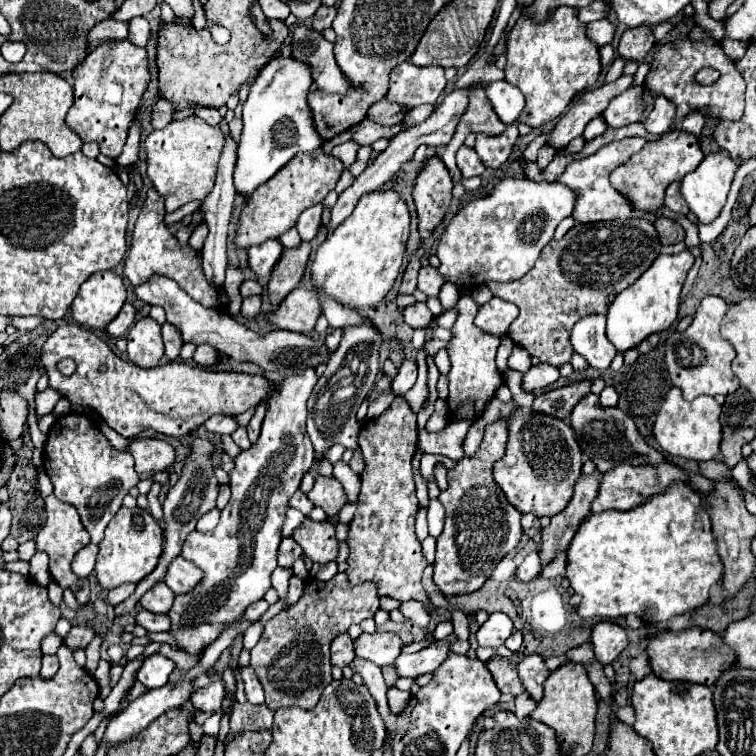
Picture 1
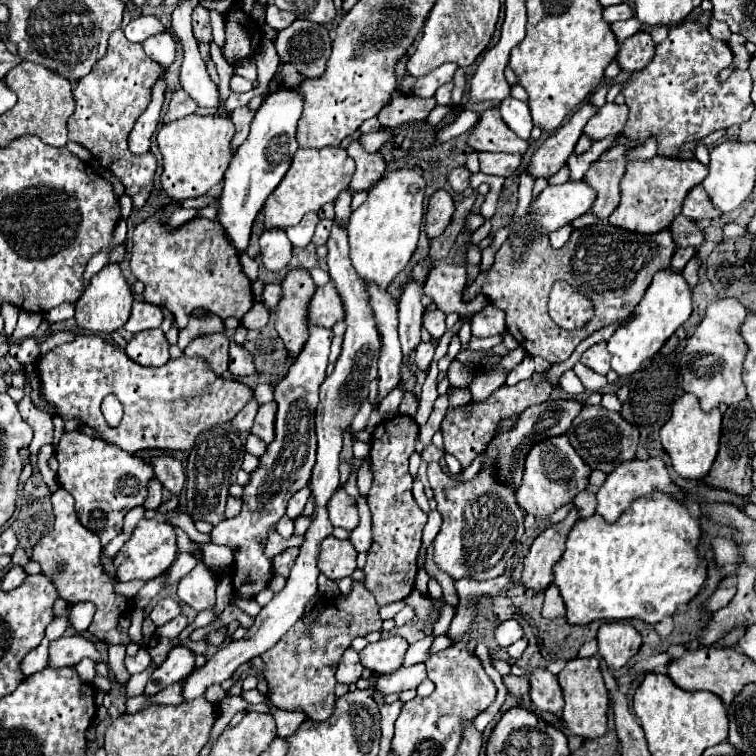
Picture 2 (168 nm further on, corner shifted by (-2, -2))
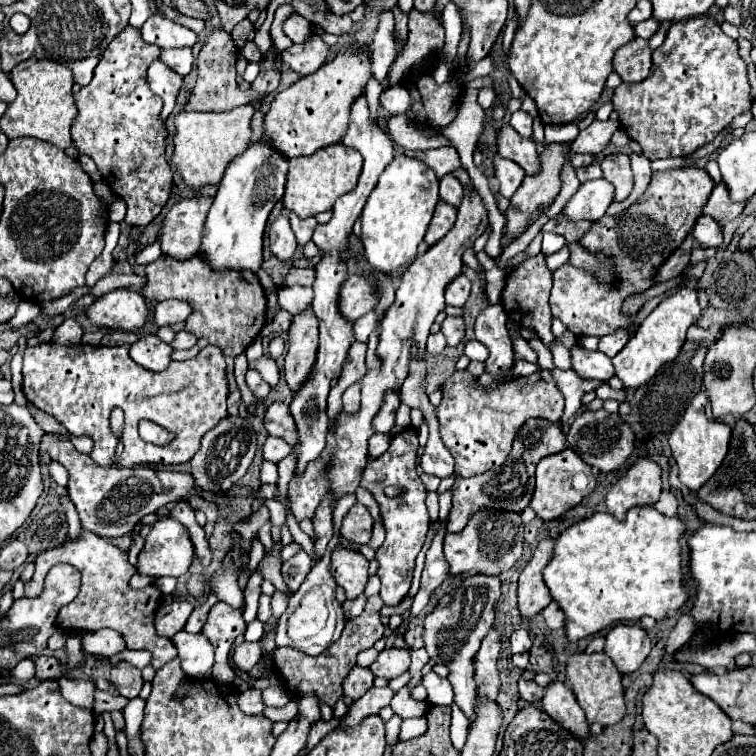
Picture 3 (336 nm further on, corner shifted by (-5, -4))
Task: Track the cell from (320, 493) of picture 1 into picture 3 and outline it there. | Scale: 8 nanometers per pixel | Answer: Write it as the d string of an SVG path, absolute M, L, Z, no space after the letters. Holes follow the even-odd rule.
M354 504L342 520L340 534L356 544L368 544L372 532L372 516L362 504Z

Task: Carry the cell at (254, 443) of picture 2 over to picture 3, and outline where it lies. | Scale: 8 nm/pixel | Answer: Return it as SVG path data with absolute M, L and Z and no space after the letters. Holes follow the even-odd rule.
M268 436L266 442L262 444L262 454L264 454L264 460L278 464L282 458L286 458L290 454L290 444L286 444L284 440Z

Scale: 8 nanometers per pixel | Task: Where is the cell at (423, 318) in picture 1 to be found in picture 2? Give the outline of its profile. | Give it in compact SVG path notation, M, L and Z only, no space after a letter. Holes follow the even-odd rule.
M431 310L431 312L425 312L423 316L423 328L429 330L429 334L439 340L445 332L447 332L447 326L445 326L445 314L441 310Z

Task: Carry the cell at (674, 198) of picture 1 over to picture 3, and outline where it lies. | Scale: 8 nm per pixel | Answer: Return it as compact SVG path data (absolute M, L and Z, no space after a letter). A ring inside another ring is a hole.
M716 184L710 198L706 200L706 204L702 206L702 214L714 218L720 226L724 226L728 220L736 218L742 210L744 210L746 202L732 202L728 192L726 192L726 186L722 184Z

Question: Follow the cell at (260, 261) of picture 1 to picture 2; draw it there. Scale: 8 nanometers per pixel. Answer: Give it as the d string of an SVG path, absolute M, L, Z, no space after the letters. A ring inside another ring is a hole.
M265 230L261 234L261 258L269 272L279 272L291 262L293 244L289 242L285 230Z

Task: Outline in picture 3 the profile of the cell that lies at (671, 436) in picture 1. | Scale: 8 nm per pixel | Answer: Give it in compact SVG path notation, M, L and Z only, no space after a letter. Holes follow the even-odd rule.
M704 392L696 394L690 406L686 408L682 420L674 426L670 432L668 444L672 448L672 456L680 468L680 482L688 486L690 490L698 490L716 470L718 464L722 464L726 452L728 452L728 442L730 442L730 426L718 420L710 420L706 416L706 404L708 398Z

